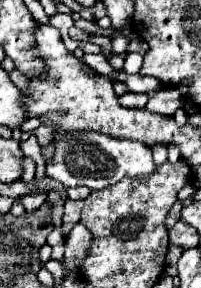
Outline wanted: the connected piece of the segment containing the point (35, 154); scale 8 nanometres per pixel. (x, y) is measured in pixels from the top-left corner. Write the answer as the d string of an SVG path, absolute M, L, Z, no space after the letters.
M35 135L20 143L21 150L26 157L30 157L36 164L35 179L42 179L46 176L46 160L44 159L38 139Z

